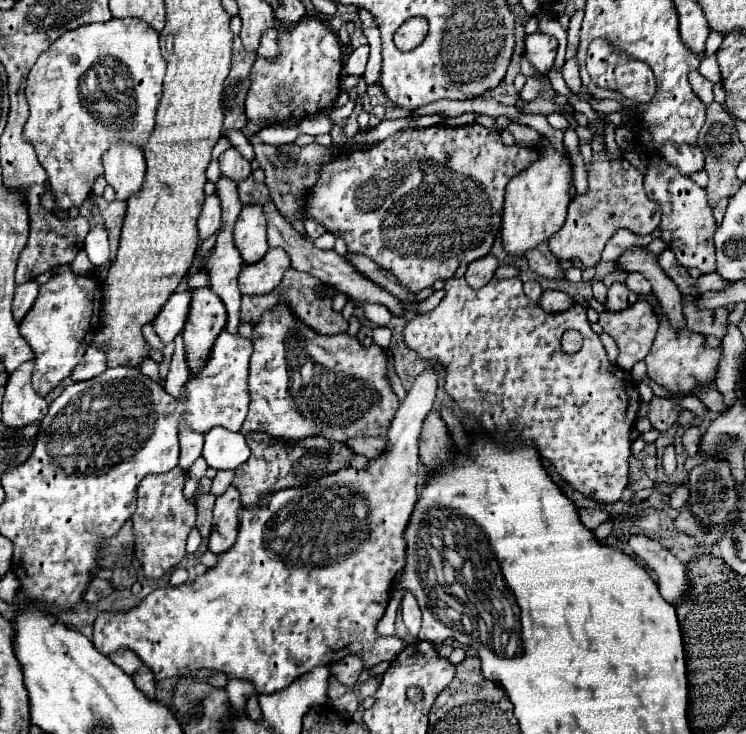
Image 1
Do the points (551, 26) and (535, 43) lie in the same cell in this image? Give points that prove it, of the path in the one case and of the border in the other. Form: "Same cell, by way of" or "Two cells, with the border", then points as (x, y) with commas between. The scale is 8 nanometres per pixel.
Two cells, with the border (539, 31), (542, 34), (546, 34), (547, 36), (554, 36), (558, 40), (559, 45), (553, 66)

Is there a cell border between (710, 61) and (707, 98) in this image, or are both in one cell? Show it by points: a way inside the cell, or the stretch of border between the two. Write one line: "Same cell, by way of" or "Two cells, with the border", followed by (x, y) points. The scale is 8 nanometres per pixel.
Two cells, with the border (698, 69), (702, 73), (702, 76), (704, 76), (704, 78), (707, 78), (713, 85)

